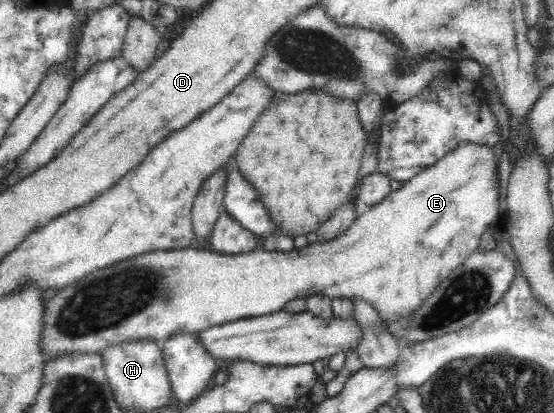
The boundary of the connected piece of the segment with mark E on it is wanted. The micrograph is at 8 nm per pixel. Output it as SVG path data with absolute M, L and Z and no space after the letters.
M460 143L454 150L451 150L446 156L443 156L438 162L432 166L425 168L419 172L414 178L403 182L402 187L395 191L390 191L390 194L383 198L378 204L372 205L369 208L364 208L358 218L352 223L349 230L342 234L339 238L326 243L315 243L311 246L307 245L305 248L294 248L292 252L272 252L263 250L261 246L254 249L252 252L246 254L236 254L236 256L226 256L218 254L213 250L206 249L176 249L176 250L157 250L147 254L142 254L138 257L128 258L122 262L116 262L111 266L94 270L94 273L88 274L83 279L70 283L66 288L62 288L47 302L46 311L44 311L44 330L42 330L42 355L45 361L48 362L50 357L61 355L64 353L90 353L98 354L114 343L131 341L132 339L148 338L153 341L166 340L170 335L176 333L200 333L208 330L210 327L226 324L227 322L234 322L236 320L262 316L265 314L275 313L284 309L284 306L296 299L307 300L310 296L322 294L328 296L331 301L334 298L358 298L364 300L378 312L378 316L383 325L388 321L395 321L396 319L407 319L411 314L416 312L438 288L441 282L448 278L458 266L466 262L476 250L479 249L479 243L486 230L493 223L501 223L504 211L500 208L500 201L498 198L498 170L496 171L496 152L488 145L480 145L480 143Z

